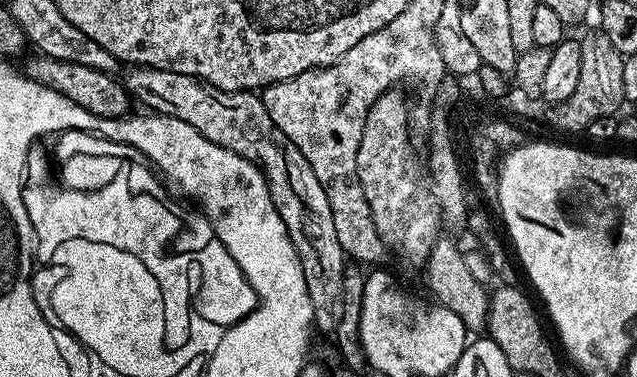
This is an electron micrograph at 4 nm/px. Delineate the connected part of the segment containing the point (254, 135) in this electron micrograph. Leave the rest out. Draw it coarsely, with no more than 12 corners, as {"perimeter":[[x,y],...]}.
{"perimeter":[[132,66],[152,114],[190,122],[264,173],[302,262],[335,333],[346,257],[310,162],[255,91]]}

